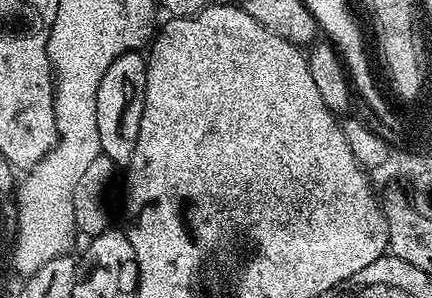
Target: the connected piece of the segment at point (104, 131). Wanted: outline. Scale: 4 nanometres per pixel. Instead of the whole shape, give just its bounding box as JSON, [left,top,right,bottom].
[98,51,148,169]

